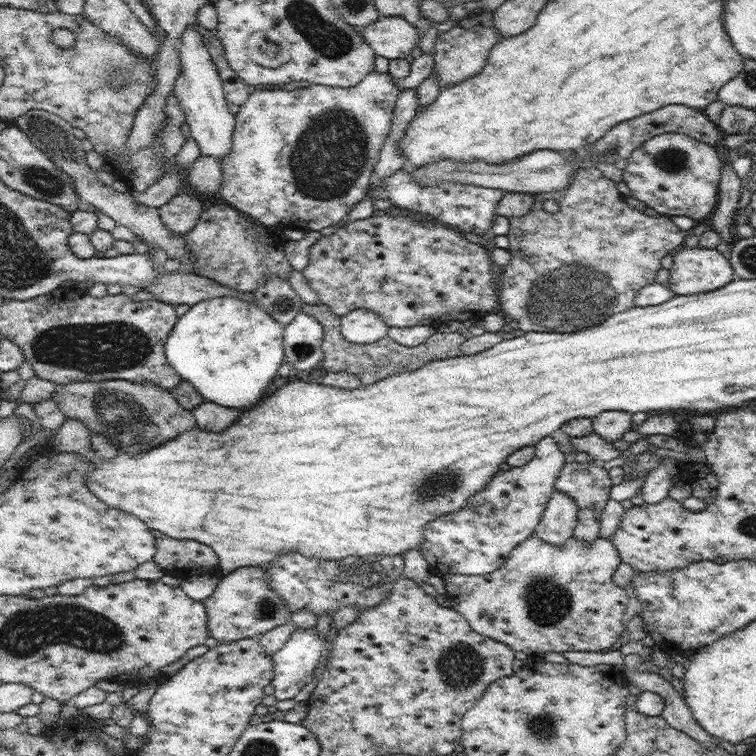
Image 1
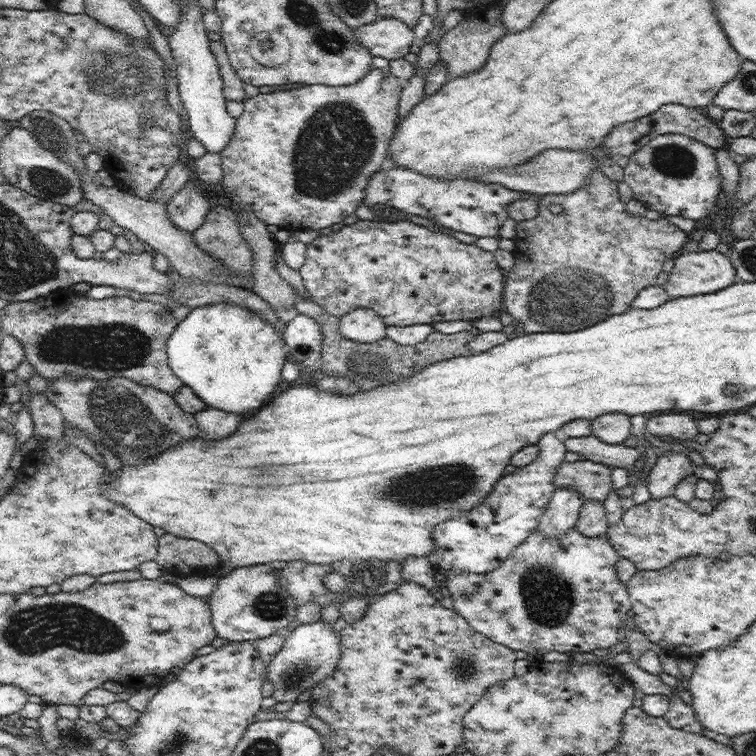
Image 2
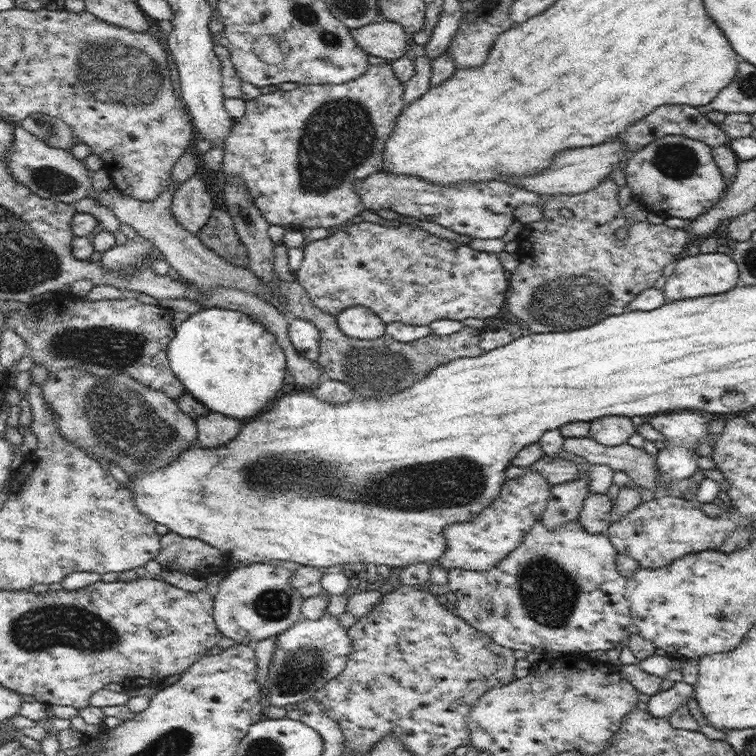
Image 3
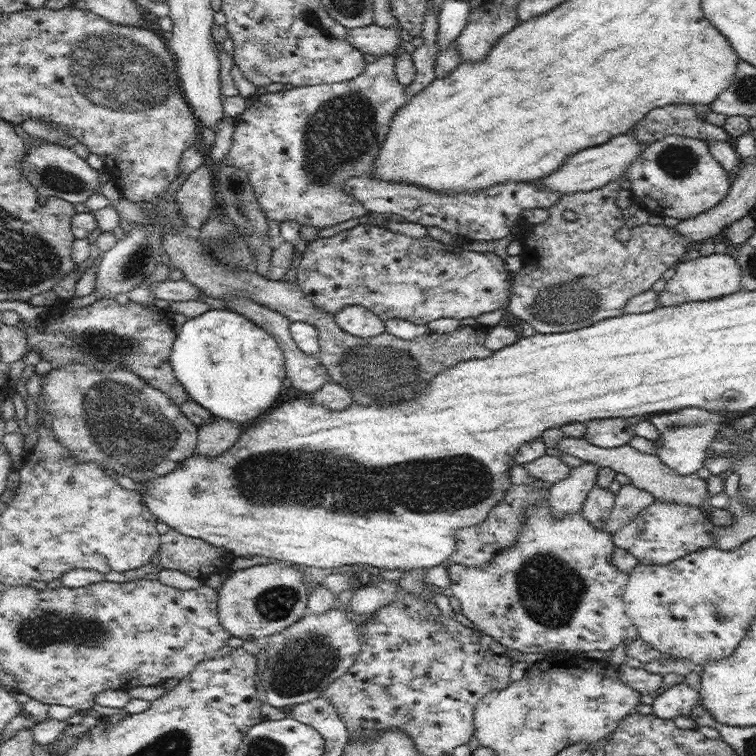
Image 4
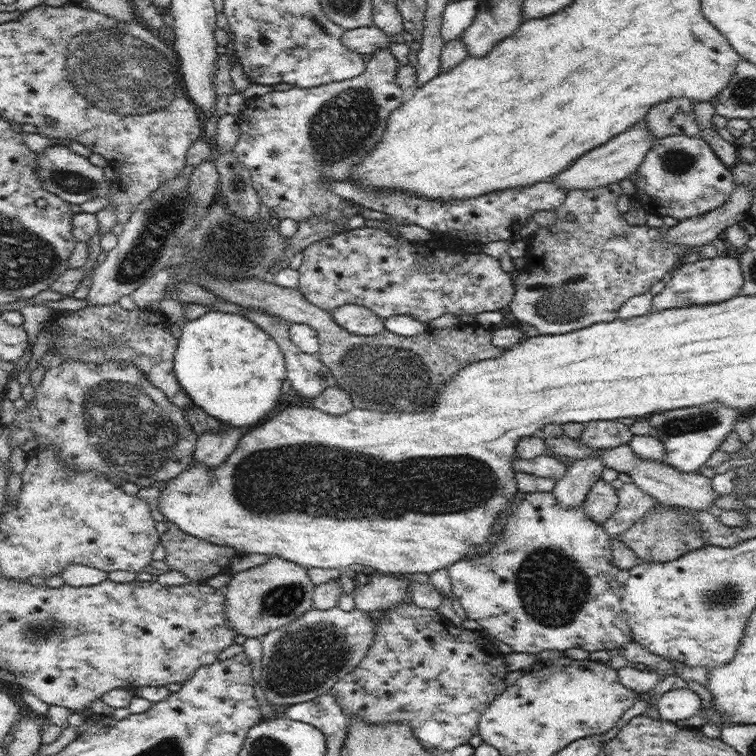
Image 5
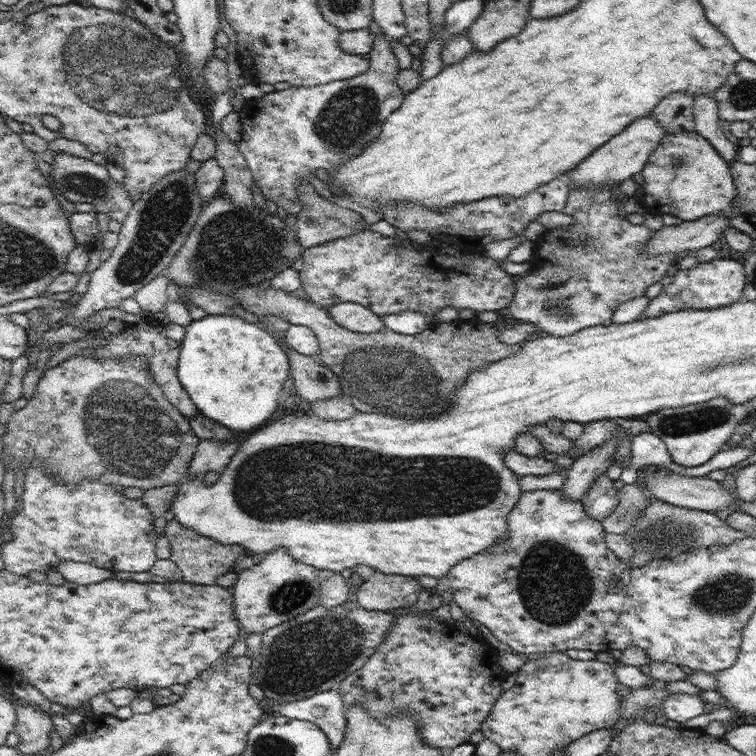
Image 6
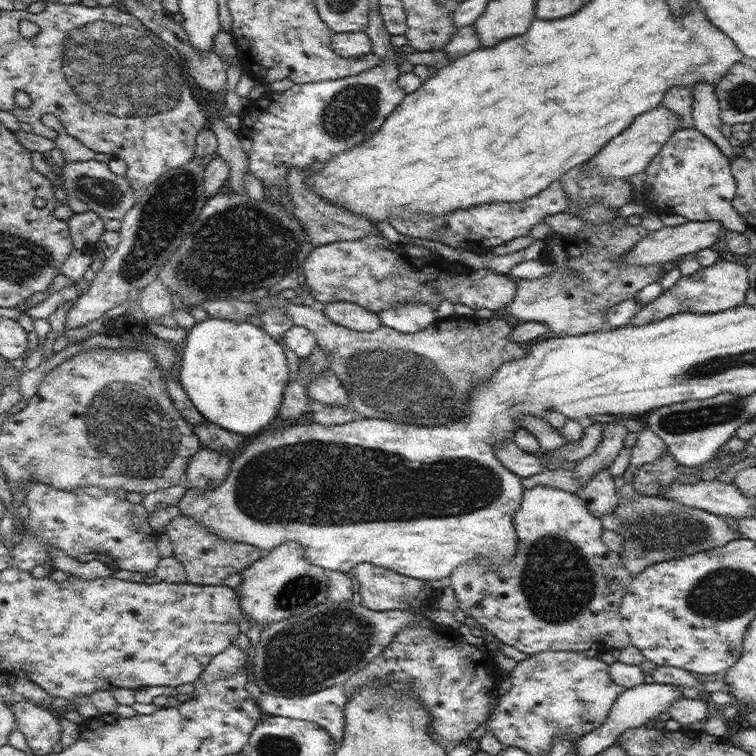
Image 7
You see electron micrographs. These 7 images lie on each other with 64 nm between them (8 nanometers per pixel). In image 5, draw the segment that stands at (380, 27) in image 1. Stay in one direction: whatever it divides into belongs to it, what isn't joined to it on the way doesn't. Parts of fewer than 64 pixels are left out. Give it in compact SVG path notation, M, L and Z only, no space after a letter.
M376 26L361 27L353 30L346 29L341 39L348 49L358 52L360 55L376 54L380 48L390 50L394 40L393 36L386 35L384 31Z

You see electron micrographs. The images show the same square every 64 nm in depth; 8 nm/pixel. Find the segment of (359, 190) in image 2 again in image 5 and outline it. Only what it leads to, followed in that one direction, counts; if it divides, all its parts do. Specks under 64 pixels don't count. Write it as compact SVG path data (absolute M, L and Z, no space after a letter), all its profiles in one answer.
M380 48L368 60L365 71L350 80L313 88L277 90L246 99L245 109L237 116L240 136L232 152L236 162L244 164L244 168L251 172L260 202L268 206L274 217L278 220L292 218L297 222L312 217L333 221L360 214L350 203L340 201L342 198L330 188L327 180L346 179L351 170L360 166L382 140L388 117L404 102L403 89L396 82L398 64L390 50Z

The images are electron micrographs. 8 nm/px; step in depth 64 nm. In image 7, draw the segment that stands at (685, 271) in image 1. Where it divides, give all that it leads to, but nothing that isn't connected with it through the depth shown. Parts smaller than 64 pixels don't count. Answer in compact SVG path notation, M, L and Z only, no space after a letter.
M721 257L712 266L704 266L692 275L681 276L672 288L661 294L654 302L650 302L633 316L627 326L640 326L650 324L654 320L662 320L666 316L680 314L681 312L722 312L745 303L748 293L748 269L744 265L735 263L730 257Z

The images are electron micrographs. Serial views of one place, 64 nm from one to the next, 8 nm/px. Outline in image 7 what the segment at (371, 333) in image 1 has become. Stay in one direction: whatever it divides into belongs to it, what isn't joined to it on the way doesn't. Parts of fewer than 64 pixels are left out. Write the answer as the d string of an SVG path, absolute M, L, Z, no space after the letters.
M352 302L326 303L323 311L334 324L353 331L372 332L382 325L378 314Z

